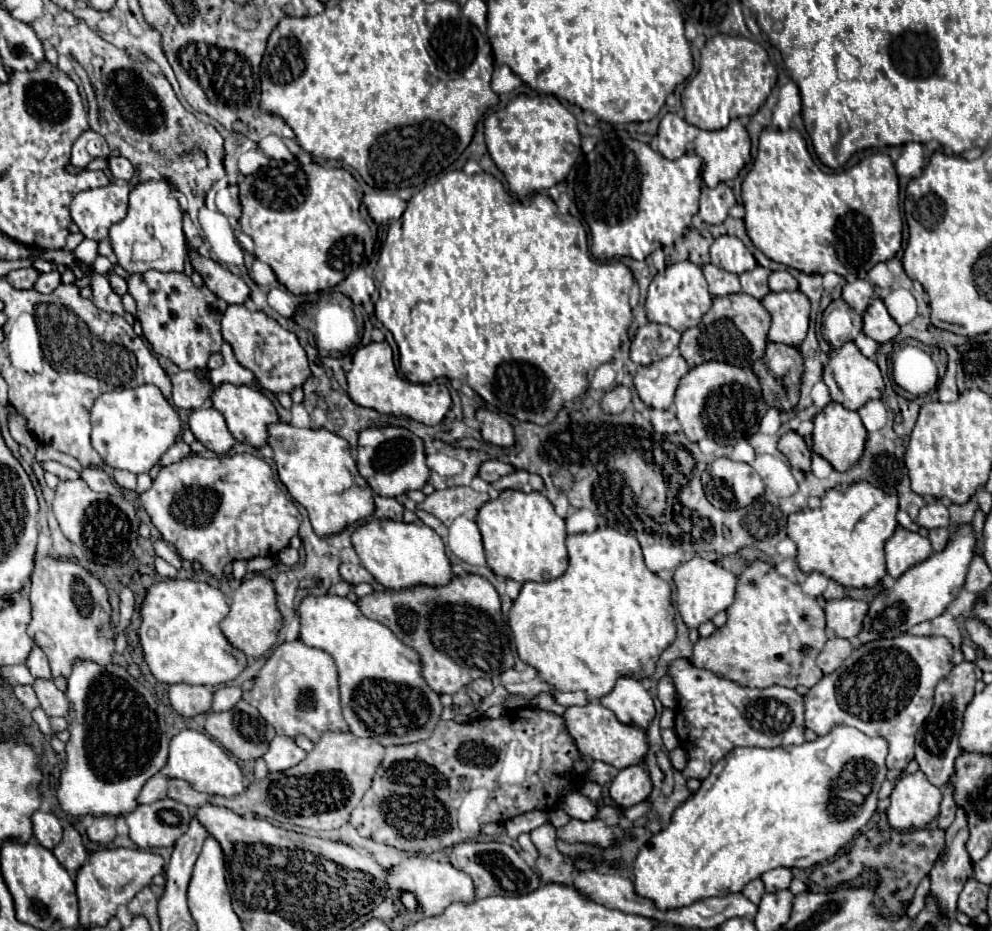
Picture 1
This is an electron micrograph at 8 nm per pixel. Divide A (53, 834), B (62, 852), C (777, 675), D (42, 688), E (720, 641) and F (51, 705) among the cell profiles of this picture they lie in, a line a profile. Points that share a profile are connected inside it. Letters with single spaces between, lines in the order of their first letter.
A
B
C E
D F

